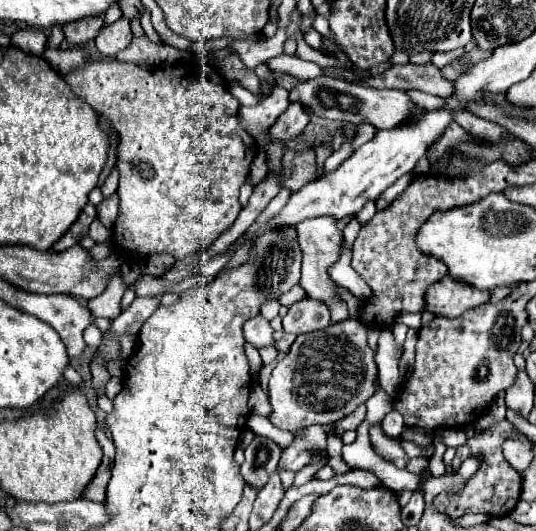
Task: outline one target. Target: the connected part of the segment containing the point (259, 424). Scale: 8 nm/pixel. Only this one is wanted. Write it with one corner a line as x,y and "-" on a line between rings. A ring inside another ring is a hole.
250,415
246,422
246,427
252,430
256,435
262,437
270,437
272,441
282,441
282,447
288,447
294,439
292,433
288,431
282,431
282,429
276,429
266,417
262,415

